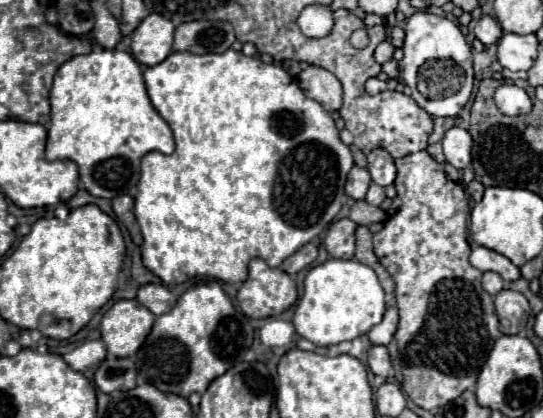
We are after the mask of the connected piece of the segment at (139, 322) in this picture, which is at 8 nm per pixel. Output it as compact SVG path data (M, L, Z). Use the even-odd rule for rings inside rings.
M118 300L102 316L100 332L108 352L126 358L142 346L152 324L154 314L146 306L134 304L134 300Z

